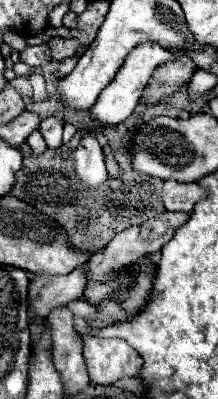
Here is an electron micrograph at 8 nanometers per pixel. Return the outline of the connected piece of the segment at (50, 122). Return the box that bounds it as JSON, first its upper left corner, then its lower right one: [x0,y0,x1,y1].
[39,118,63,150]

